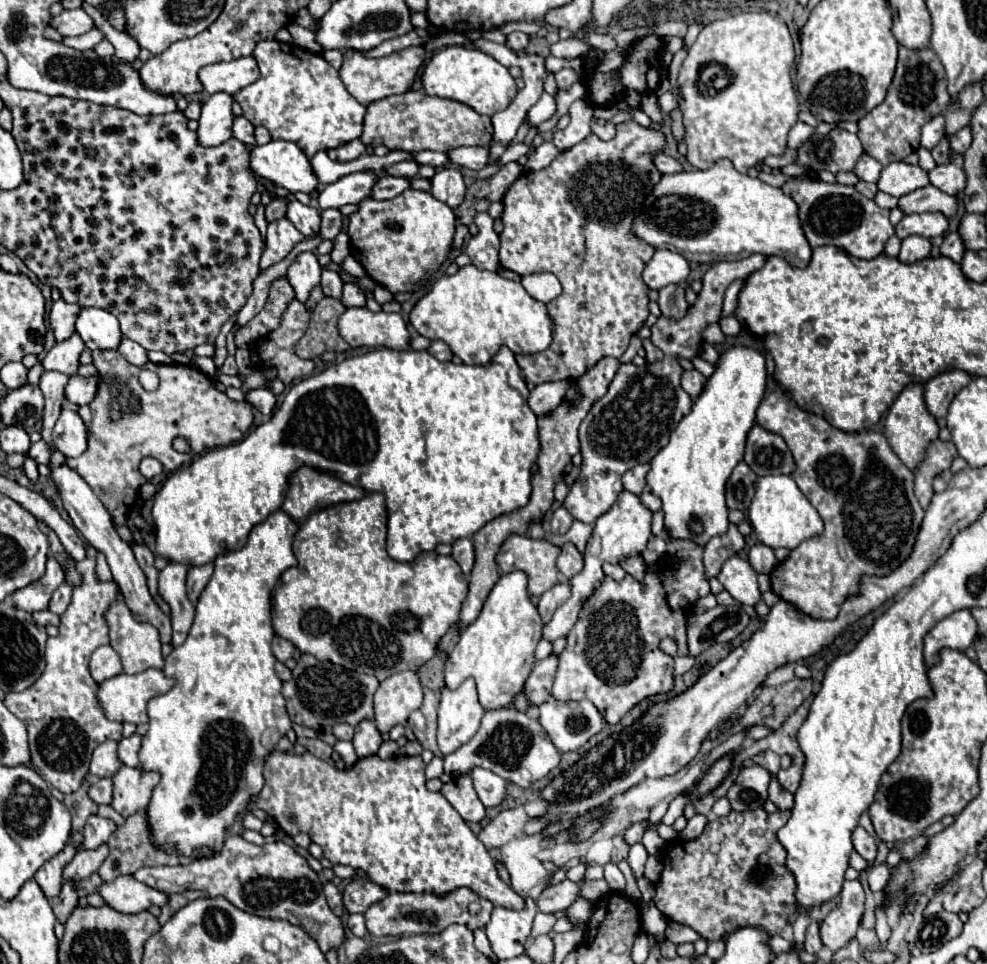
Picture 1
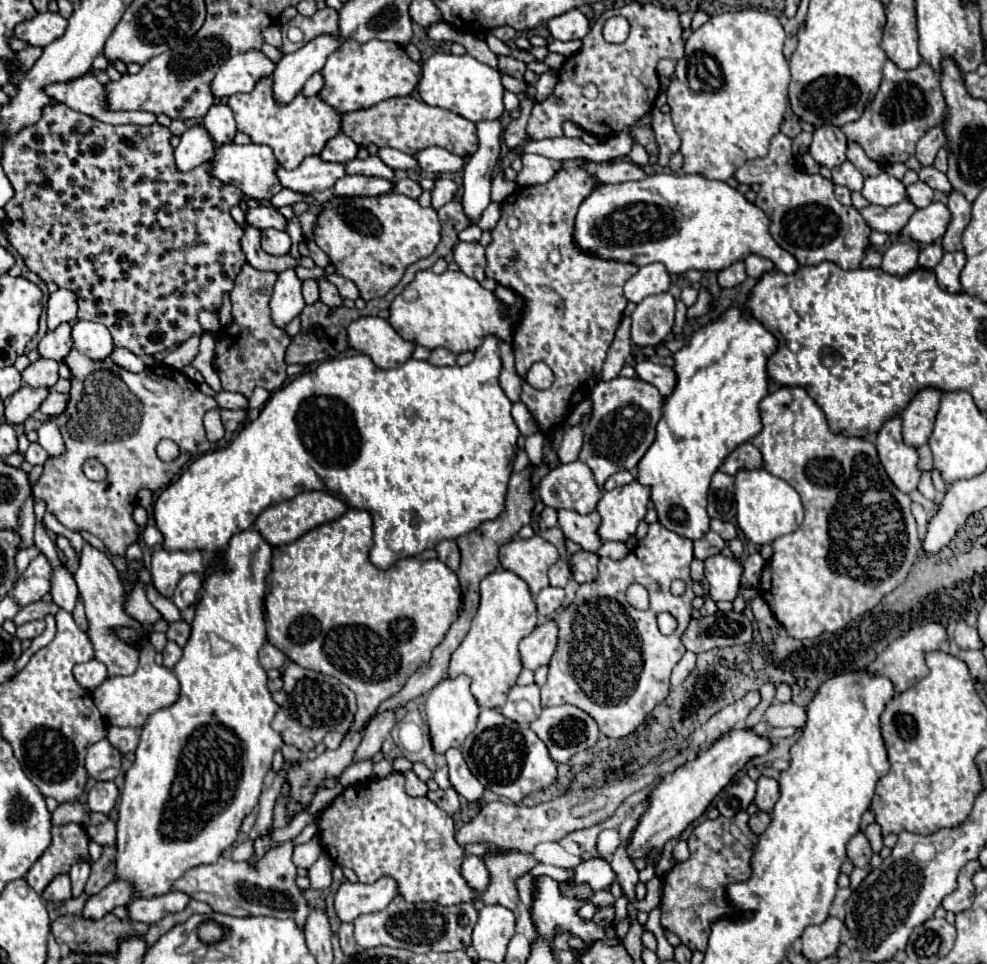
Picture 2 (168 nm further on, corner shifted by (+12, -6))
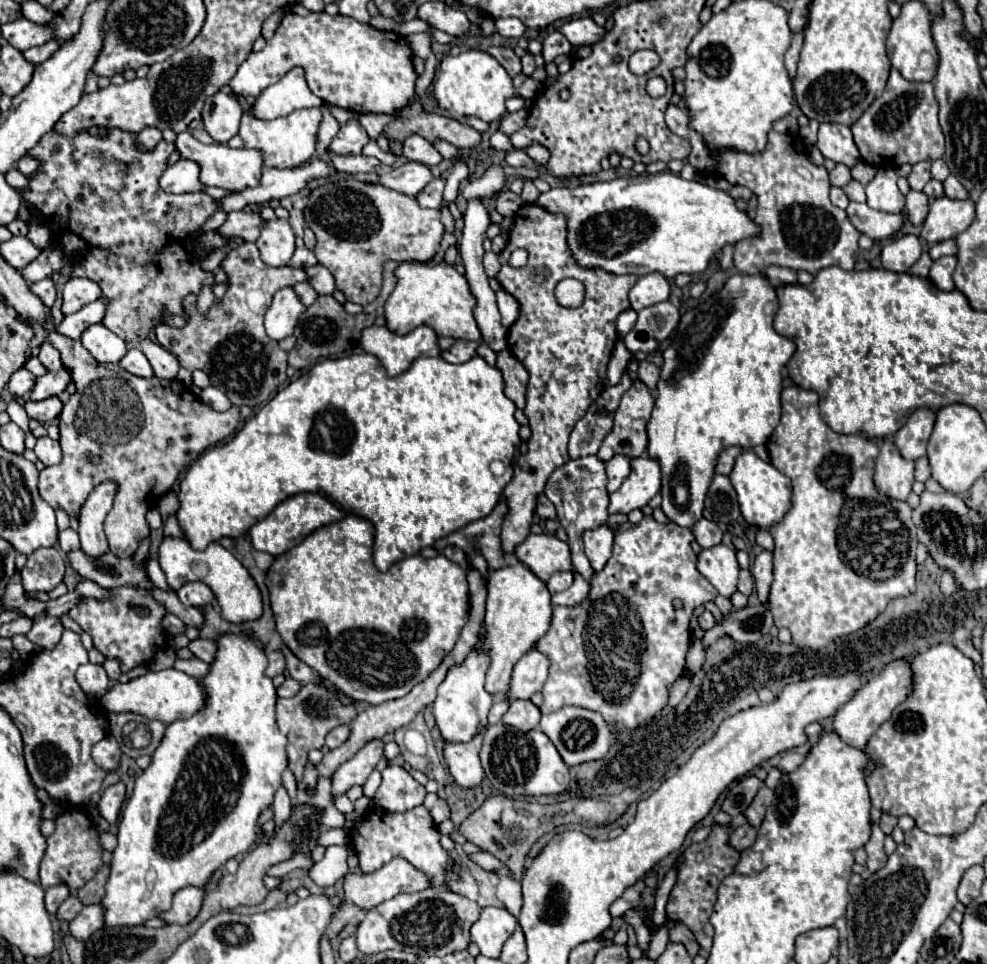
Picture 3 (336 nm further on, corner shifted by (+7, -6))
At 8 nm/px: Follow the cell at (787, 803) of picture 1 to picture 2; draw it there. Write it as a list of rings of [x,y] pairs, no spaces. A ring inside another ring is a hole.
[[[756,812],[754,816],[750,816],[750,828],[756,832],[756,834],[762,834],[772,822],[772,814],[770,812]]]

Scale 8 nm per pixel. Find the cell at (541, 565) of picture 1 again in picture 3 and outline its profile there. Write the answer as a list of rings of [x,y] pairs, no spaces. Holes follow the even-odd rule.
[[[529,534],[527,540],[517,546],[515,556],[543,582],[547,582],[553,572],[573,570],[567,542],[551,534]]]

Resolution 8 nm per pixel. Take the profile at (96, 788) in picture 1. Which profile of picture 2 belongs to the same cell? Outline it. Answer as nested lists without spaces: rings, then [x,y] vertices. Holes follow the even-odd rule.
[[[96,782],[88,792],[88,810],[108,814],[118,798],[118,788],[114,782]]]

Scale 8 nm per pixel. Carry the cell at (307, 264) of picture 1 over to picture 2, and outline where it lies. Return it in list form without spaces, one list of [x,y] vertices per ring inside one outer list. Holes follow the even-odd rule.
[[[288,268],[280,272],[270,300],[274,322],[278,326],[286,326],[294,316],[302,312],[304,306],[306,302],[302,298],[302,280],[296,276],[296,270]]]

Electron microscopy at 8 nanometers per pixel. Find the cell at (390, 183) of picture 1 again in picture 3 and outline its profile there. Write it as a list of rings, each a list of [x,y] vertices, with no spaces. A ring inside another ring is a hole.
[[[435,178],[435,182],[431,182],[431,186],[427,186],[427,190],[423,190],[423,194],[419,194],[417,202],[423,208],[441,208],[443,190],[445,190],[445,180]]]

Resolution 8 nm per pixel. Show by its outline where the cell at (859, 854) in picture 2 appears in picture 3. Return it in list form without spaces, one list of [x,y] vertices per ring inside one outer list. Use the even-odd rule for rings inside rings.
[[[875,824],[875,826],[871,828],[871,838],[869,838],[869,842],[865,844],[865,850],[867,850],[867,868],[869,868],[869,872],[877,872],[877,870],[883,868],[885,862],[887,862],[887,854],[885,854],[885,850],[883,850],[883,838],[885,838],[885,834],[883,834],[881,828]]]

